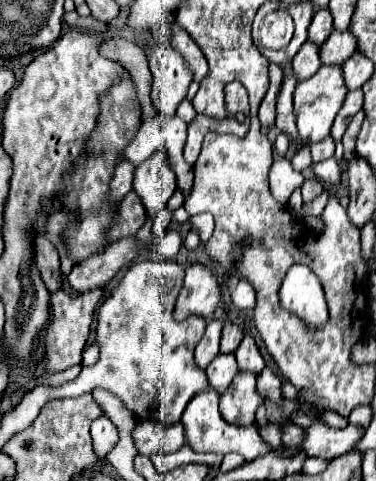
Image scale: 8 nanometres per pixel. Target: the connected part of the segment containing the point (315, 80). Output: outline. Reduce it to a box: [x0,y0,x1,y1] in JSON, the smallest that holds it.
[293,66,347,146]

